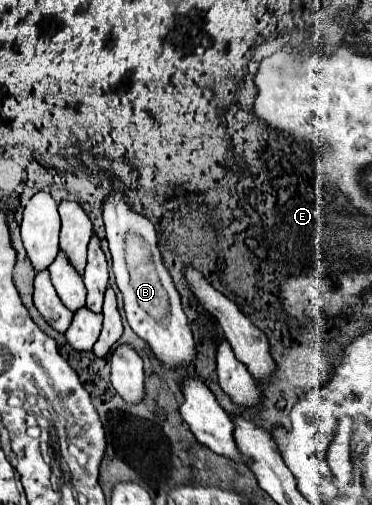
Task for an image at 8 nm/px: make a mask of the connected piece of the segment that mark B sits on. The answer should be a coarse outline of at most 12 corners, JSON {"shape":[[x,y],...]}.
{"shape":[[118,176],[102,216],[130,328],[166,366],[196,356],[154,224]]}

